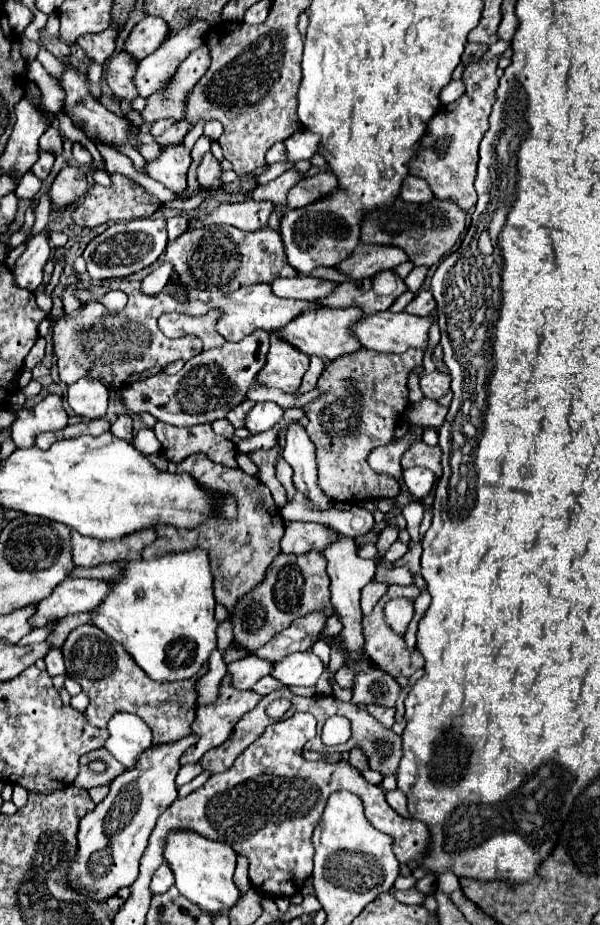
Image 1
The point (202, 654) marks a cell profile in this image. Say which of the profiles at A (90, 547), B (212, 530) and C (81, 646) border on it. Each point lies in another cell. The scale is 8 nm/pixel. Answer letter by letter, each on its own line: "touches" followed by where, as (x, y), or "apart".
A: touches (132, 558)
B: touches (188, 549)
C: touches (137, 663)

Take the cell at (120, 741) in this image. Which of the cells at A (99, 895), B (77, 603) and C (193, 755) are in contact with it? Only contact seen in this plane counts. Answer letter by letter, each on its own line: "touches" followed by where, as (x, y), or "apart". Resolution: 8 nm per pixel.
A: touches (139, 756)
B: apart
C: apart

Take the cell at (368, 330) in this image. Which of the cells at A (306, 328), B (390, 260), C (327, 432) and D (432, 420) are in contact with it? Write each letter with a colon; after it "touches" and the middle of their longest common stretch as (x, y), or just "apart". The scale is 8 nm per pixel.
A: touches (352, 335)
B: apart
C: touches (391, 353)
D: apart

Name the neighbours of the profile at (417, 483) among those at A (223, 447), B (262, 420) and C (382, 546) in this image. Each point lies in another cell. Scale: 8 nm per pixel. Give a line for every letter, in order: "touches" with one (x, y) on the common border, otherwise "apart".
A: apart
B: apart
C: apart

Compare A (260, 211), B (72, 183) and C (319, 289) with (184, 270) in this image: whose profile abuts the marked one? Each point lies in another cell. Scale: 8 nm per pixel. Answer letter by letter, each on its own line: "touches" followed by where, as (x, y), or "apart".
A: touches (235, 227)
B: apart
C: touches (283, 276)

